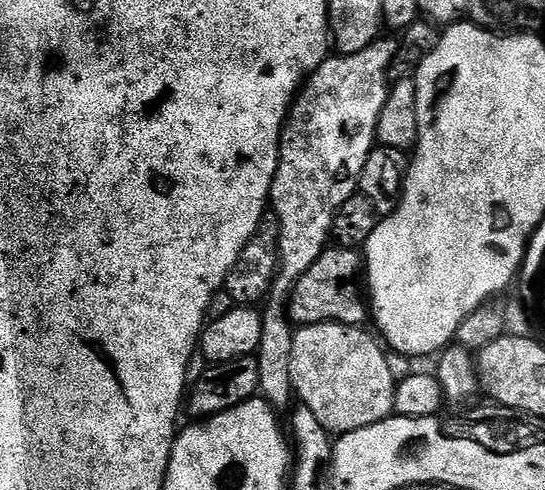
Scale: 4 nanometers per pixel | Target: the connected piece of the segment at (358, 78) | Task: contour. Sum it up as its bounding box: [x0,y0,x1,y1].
[254,36,397,412]

